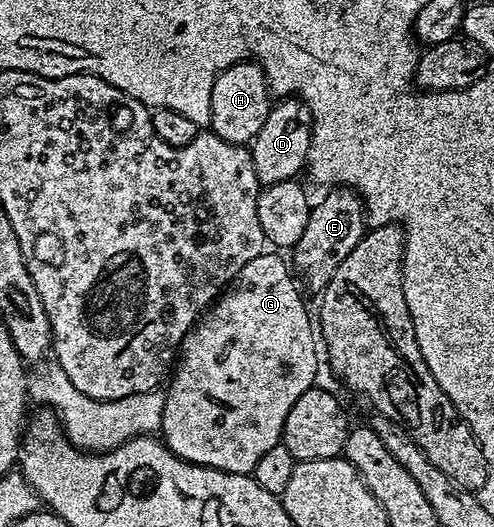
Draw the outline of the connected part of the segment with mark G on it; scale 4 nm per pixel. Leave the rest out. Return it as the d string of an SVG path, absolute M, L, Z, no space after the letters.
M265 250L258 258L254 258L254 262L246 262L246 266L242 266L242 270L232 279L232 283L228 285L223 295L196 321L196 325L185 334L184 340L180 344L178 363L175 365L174 375L171 377L172 385L170 385L170 380L164 392L160 432L164 443L168 446L168 451L186 462L243 476L251 474L254 466L258 466L258 460L262 458L262 454L266 454L266 450L270 450L270 446L281 443L286 426L286 414L290 414L290 406L294 406L294 402L298 402L298 398L302 398L302 394L306 394L306 390L310 390L317 383L316 371L319 370L320 364L322 368L322 356L318 351L318 332L314 327L313 317L312 320L308 317L308 308L304 305L299 290L296 289L298 280L289 261L285 257L284 261L280 256L283 255L272 250Z

